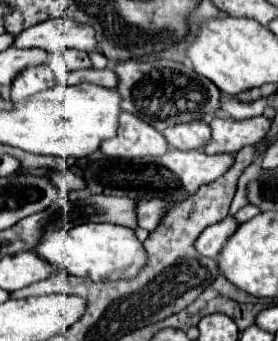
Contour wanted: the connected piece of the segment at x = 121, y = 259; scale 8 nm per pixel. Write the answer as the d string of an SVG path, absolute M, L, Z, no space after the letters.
M86 222L80 224L78 228L72 228L72 230L67 230L64 227L50 230L50 232L46 232L46 234L42 236L42 240L38 242L36 252L38 252L46 262L50 262L52 266L56 266L56 268L66 268L72 276L86 276L86 278L92 278L94 282L132 278L132 276L136 276L136 274L146 266L146 262L148 262L148 254L146 254L146 250L144 250L142 242L136 238L134 230L132 230L132 228L118 226L118 224L94 224L94 222Z

